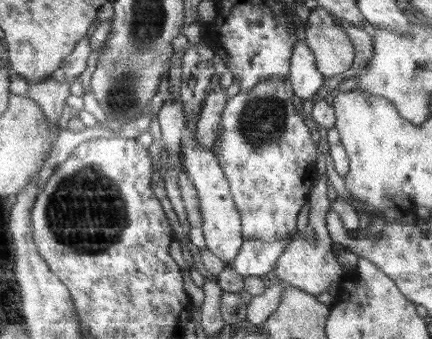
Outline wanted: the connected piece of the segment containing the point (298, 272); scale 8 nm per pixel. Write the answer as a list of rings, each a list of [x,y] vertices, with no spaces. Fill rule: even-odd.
[[[317,149],[317,158],[314,160],[316,169],[316,178],[309,193],[307,193],[306,203],[309,207],[308,221],[303,231],[295,231],[291,234],[288,243],[284,246],[283,252],[277,257],[274,264],[273,272],[284,284],[289,284],[316,296],[325,292],[331,282],[339,283],[343,278],[343,270],[332,253],[333,242],[327,234],[326,228],[326,211],[329,207],[327,200],[327,184],[325,158]]]

